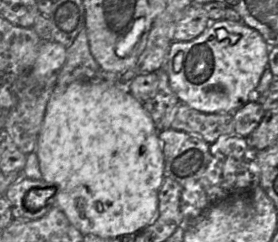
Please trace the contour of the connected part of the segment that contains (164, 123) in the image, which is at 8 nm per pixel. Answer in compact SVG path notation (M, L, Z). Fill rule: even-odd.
M161 68L155 73L158 76L157 89L153 97L143 102L143 107L152 118L156 129L163 131L171 127L181 101L170 87L167 71Z

